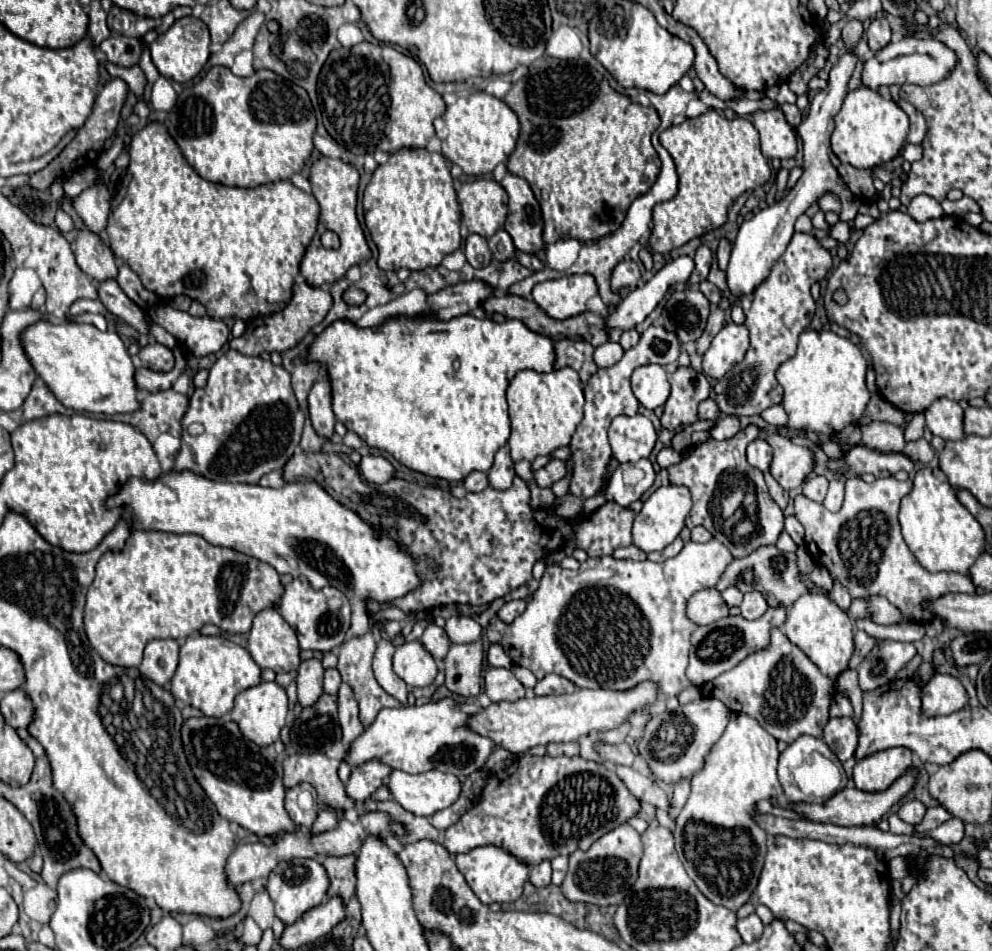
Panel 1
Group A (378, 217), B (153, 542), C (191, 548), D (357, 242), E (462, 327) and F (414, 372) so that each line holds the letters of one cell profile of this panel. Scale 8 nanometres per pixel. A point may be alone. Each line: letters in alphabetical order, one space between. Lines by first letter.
A
B C
D
E F

